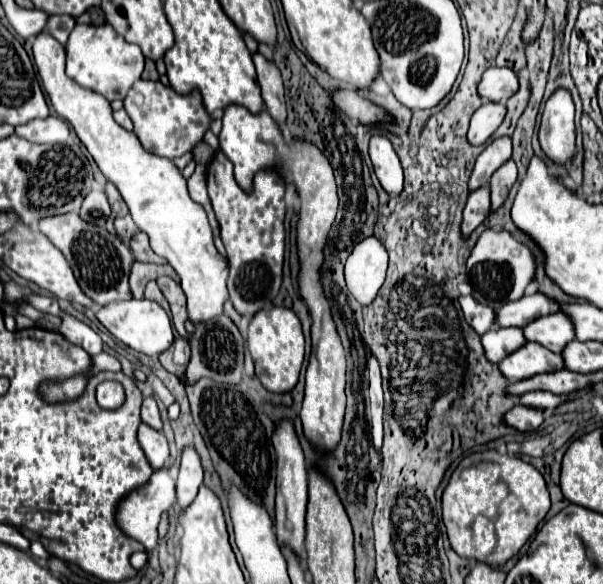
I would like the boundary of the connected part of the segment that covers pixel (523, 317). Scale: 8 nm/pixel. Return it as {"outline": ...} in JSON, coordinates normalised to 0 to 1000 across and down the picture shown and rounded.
{"outline":[[[900,502],[871,505],[854,519],[837,519],[828,533],[821,533],[821,560],[871,560],[877,550],[894,539],[910,539],[927,533],[924,515]]]}

